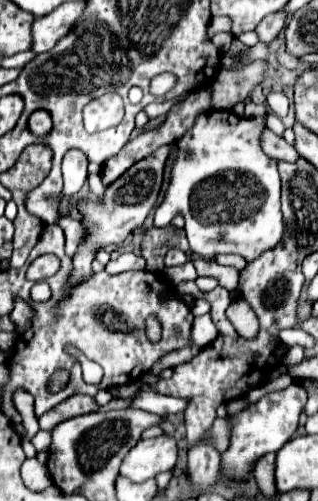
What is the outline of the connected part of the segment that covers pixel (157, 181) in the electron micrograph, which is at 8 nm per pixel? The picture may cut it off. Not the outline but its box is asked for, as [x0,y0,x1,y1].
[66,145,174,295]

